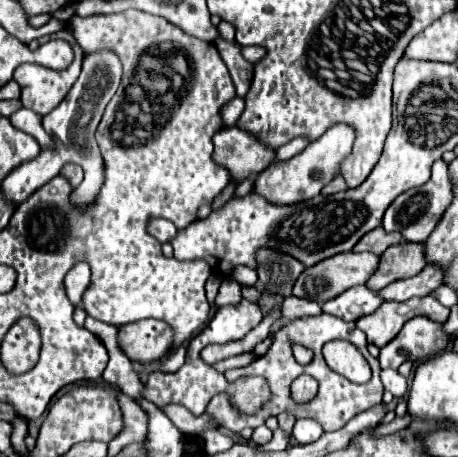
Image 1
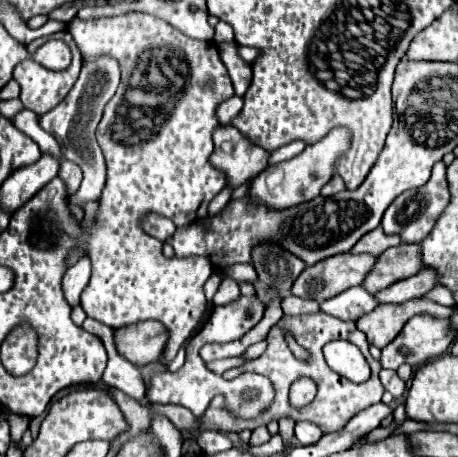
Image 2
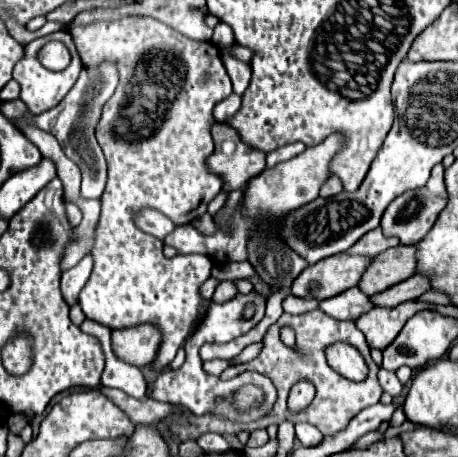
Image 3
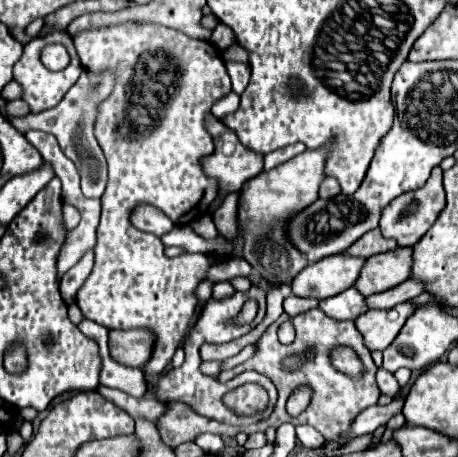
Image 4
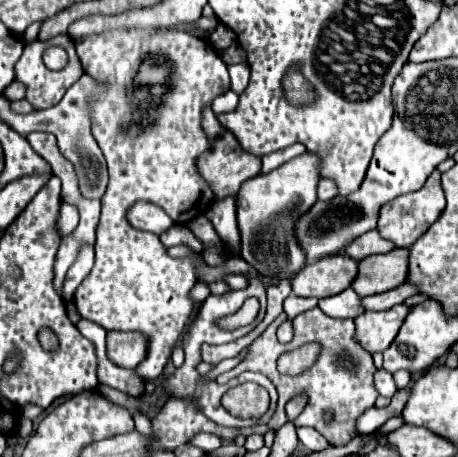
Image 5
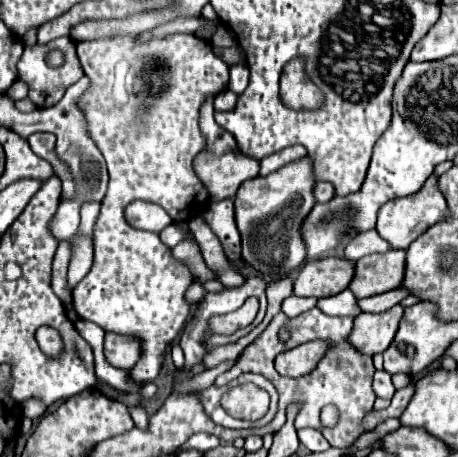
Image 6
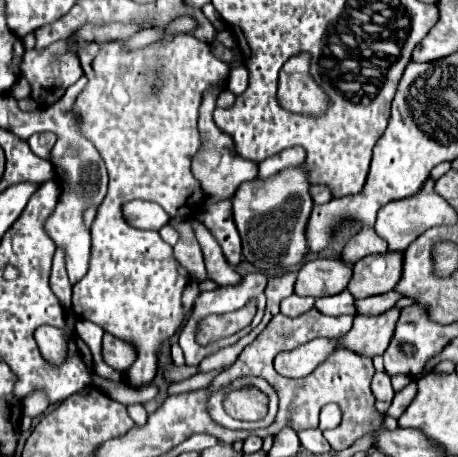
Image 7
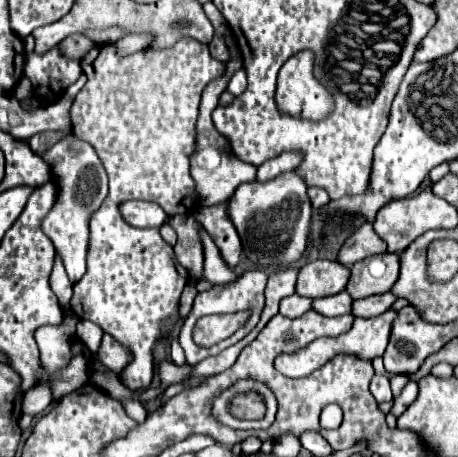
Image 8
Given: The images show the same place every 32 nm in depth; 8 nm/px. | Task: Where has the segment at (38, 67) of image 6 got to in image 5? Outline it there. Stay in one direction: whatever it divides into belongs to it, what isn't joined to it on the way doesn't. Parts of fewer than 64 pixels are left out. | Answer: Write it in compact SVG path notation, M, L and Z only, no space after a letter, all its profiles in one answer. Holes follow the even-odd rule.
M146 28L146 30L132 30L132 32L106 32L100 36L80 38L80 40L76 40L76 49L70 36L58 36L48 42L36 40L36 42L24 46L22 56L14 70L15 79L26 84L26 100L30 100L30 102L34 100L32 104L36 110L58 104L60 98L64 96L66 88L77 82L84 72L88 72L94 80L100 80L106 84L106 90L98 92L92 102L92 136L96 138L100 150L106 156L110 182L108 182L108 190L102 198L102 214L100 214L100 222L98 222L98 230L96 230L96 244L94 244L96 262L94 262L90 276L86 276L82 286L76 290L74 304L82 318L88 318L88 320L100 324L104 330L142 332L148 338L148 352L146 352L146 360L142 360L142 364L138 364L136 374L144 382L154 380L160 376L164 364L170 358L170 352L172 352L176 340L182 336L188 322L192 320L194 300L190 300L188 292L198 282L196 267L200 263L204 263L204 259L201 254L186 258L170 257L159 236L136 230L128 224L126 210L134 202L144 200L144 202L152 202L152 204L164 208L164 212L176 224L186 225L188 220L194 218L194 214L203 213L210 206L212 190L208 188L208 184L196 170L196 158L210 148L208 138L204 136L204 130L200 126L200 118L202 118L202 106L208 106L216 96L220 96L228 90L228 84L230 84L228 68L222 62L222 58L216 54L214 46L204 38L196 38L188 32L158 32L156 28ZM48 46L60 46L66 50L68 64L62 70L46 68L42 56ZM76 52L78 52L80 60ZM150 54L164 56L170 60L170 64L172 64L172 74L168 76L170 90L162 98L140 100L134 96L136 88L140 88L140 84L136 84L136 72L140 70L142 60ZM144 104L154 104L154 106L148 108L148 112L146 112Z

